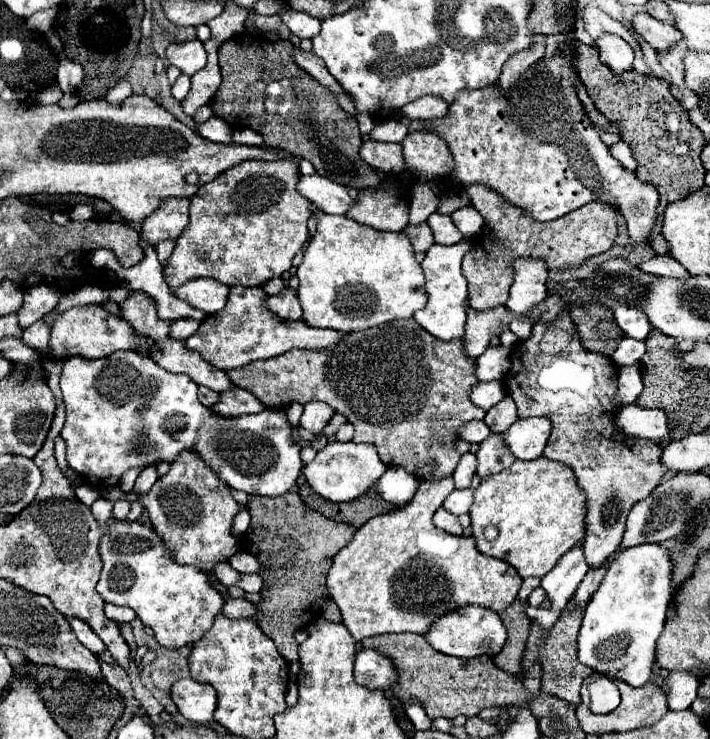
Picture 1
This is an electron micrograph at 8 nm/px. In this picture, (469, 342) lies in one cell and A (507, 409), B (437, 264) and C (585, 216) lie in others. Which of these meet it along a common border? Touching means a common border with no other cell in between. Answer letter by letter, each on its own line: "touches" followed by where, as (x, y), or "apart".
A: apart
B: touches (465, 323)
C: touches (488, 308)

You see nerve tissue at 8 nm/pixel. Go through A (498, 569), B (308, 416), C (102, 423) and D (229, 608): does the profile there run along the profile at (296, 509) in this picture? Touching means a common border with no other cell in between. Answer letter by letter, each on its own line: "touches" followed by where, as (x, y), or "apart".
A: touches (332, 563)
B: apart
C: touches (273, 497)
D: touches (255, 611)

